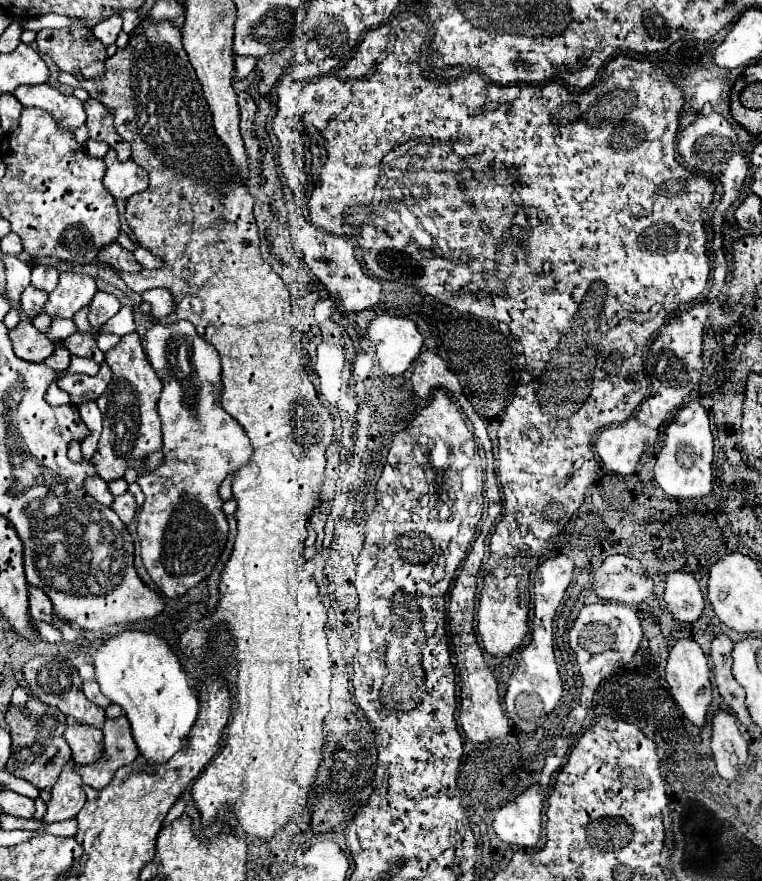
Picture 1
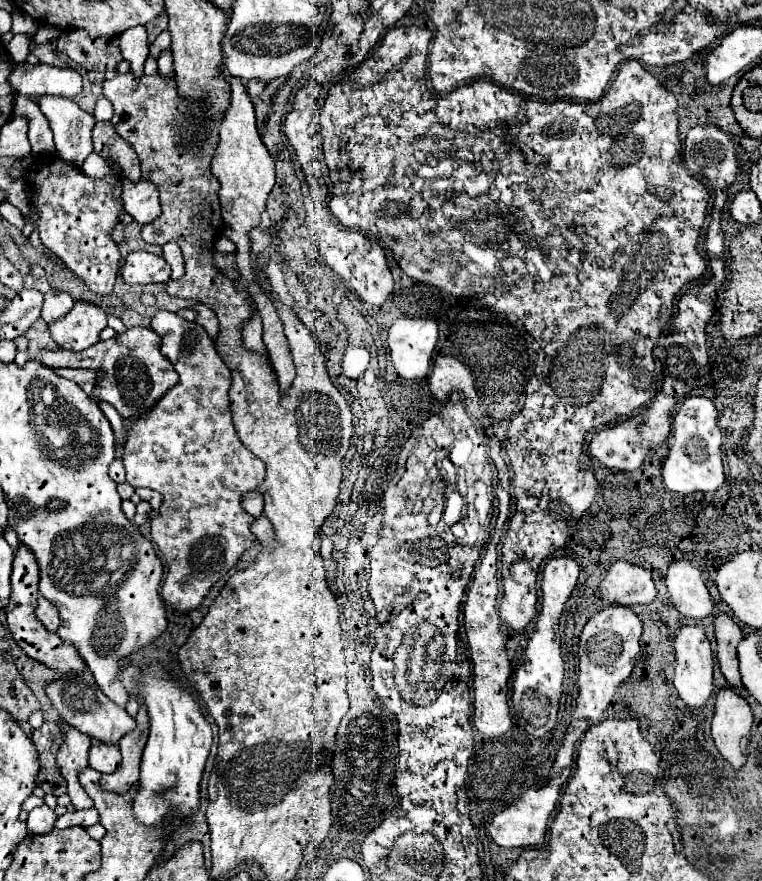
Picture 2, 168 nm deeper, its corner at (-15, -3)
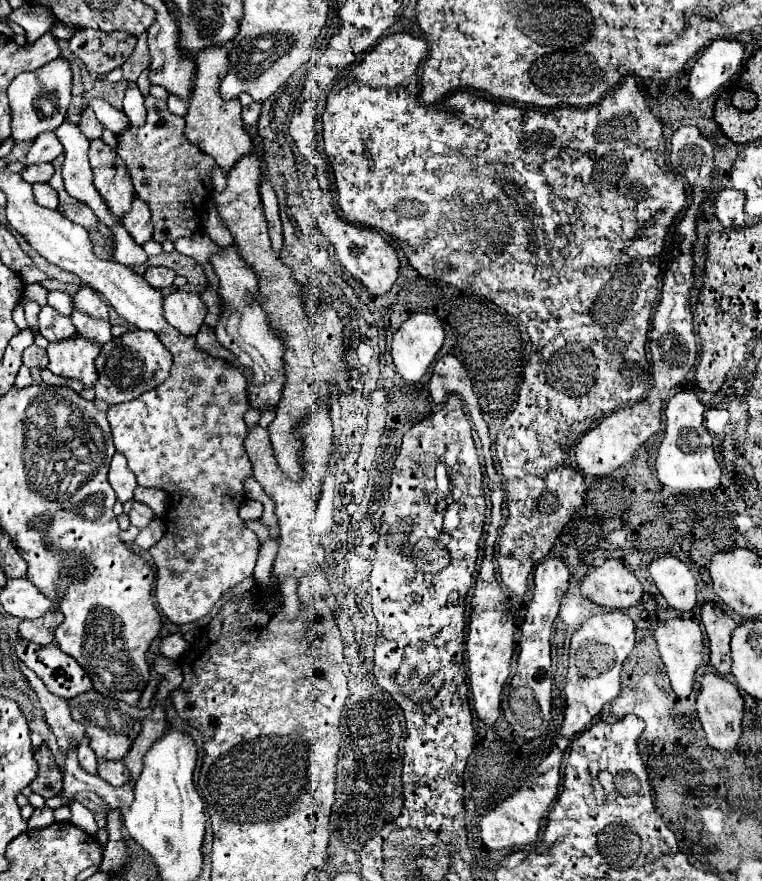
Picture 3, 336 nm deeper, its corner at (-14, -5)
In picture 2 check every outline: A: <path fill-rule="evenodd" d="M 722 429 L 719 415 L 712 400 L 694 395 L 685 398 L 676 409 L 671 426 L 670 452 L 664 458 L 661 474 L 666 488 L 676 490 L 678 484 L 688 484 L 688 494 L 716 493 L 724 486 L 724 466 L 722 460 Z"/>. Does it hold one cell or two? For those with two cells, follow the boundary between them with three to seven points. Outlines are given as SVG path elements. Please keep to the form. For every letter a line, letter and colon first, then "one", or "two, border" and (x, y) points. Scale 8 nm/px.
A: one

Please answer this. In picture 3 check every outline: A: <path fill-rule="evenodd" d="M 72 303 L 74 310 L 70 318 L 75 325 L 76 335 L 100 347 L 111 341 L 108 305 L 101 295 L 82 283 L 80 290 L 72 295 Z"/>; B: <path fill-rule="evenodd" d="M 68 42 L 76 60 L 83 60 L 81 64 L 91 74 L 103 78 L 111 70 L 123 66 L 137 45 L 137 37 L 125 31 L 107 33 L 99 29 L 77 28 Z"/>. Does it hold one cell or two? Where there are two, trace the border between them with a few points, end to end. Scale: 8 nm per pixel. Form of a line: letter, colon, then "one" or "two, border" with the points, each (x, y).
A: two, border (74, 309), (78, 309), (92, 318), (107, 321)
B: one

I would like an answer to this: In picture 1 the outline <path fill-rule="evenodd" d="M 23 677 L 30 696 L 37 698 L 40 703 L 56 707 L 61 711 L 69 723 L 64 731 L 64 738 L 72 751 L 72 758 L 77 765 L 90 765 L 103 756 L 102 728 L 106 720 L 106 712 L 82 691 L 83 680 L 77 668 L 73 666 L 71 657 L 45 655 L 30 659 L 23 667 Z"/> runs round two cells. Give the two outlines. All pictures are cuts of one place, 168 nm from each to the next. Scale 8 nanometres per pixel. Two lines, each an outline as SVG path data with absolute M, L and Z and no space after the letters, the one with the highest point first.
M53 655L33 657L24 665L23 677L30 696L37 698L44 705L56 707L69 722L103 728L106 720L105 709L93 703L83 694L83 680L79 676L77 668L73 666L71 657L53 657Z
M69 722L64 731L64 738L77 765L90 765L101 759L103 737L102 729L75 722Z

